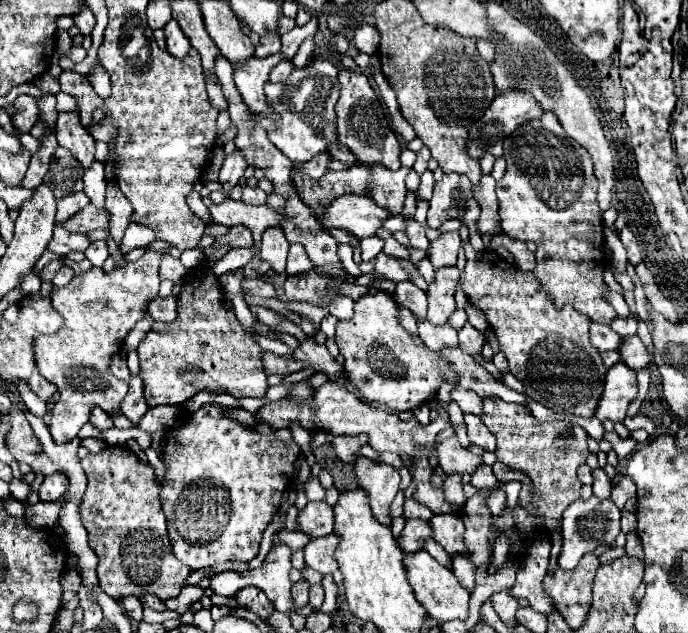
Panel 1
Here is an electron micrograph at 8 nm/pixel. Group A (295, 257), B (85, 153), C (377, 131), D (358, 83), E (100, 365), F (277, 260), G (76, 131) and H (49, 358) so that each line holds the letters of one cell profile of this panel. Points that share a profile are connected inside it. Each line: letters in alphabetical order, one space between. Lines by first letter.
A
B G
C D
E H
F

